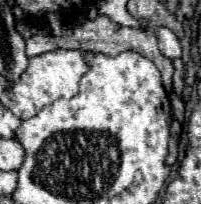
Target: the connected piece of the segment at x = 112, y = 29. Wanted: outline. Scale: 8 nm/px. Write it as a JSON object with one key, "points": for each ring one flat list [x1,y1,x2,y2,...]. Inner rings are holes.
{"points":[[97,16,95,20,87,20,85,24,77,26,73,30,71,36,31,36,27,40,26,52,29,58,43,54,43,52,51,52,55,48,85,48,89,52,101,52,101,54,107,54,107,56,117,56,121,52,127,52,127,50,133,50,145,58,149,58,161,72,161,80,163,80,163,86,167,92,171,92,171,76,173,76,173,64,159,52,157,48,157,32,155,28,147,26,147,24,141,24,137,28,131,28,131,26,121,26,121,24,115,24,111,18,107,16]]}

